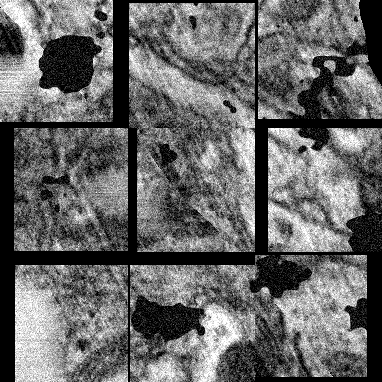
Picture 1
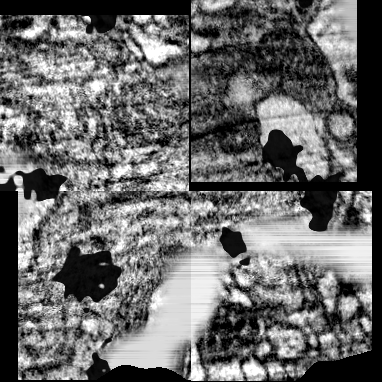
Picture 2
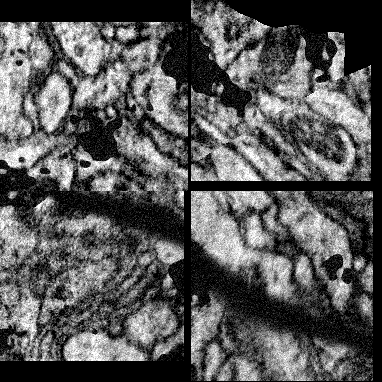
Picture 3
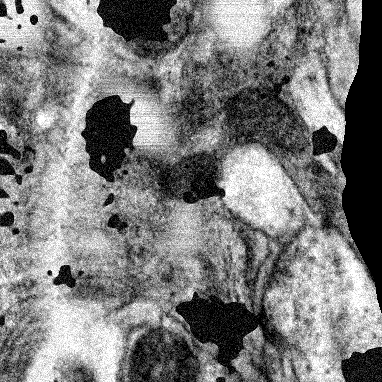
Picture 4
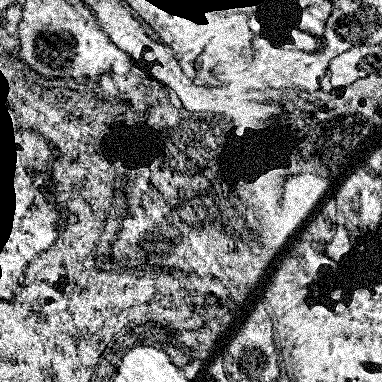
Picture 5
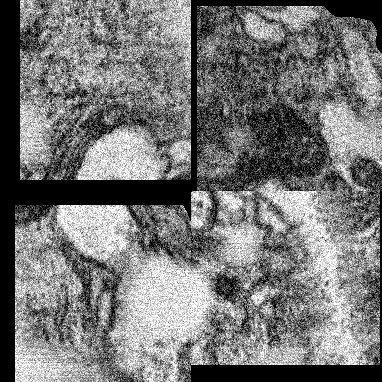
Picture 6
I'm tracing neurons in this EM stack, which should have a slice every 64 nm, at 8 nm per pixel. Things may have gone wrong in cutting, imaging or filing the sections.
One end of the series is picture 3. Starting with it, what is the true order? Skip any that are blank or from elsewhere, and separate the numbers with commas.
3, 1, 5, 2, 4, 6

